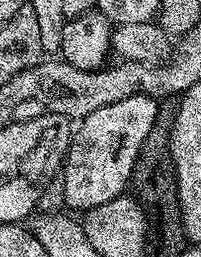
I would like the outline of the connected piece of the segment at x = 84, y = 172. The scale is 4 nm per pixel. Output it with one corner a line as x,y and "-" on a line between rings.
135,95
122,98
122,102
113,102
111,106
102,106
102,110
94,110
94,114
79,121
62,165
66,182
65,202
69,209
77,208
77,213
86,213
94,206
102,206
102,202
110,202
110,198
121,195
129,187
138,150
150,134
150,126
154,126
157,107
157,101
153,97

